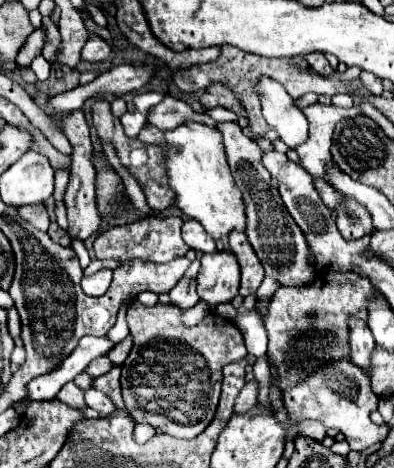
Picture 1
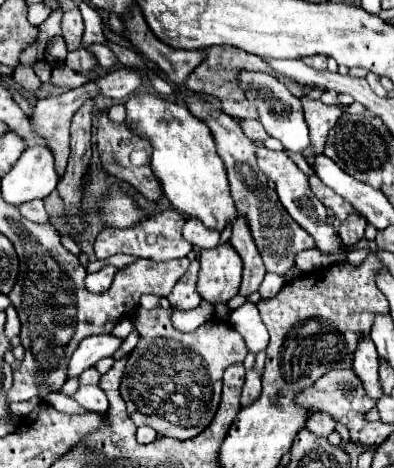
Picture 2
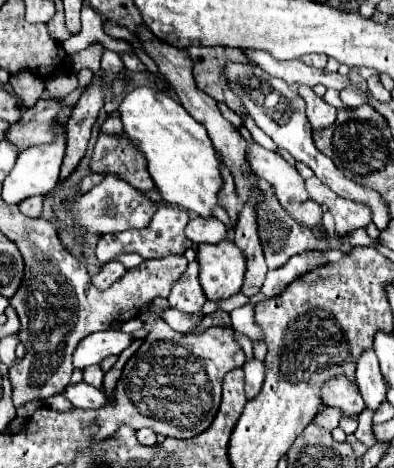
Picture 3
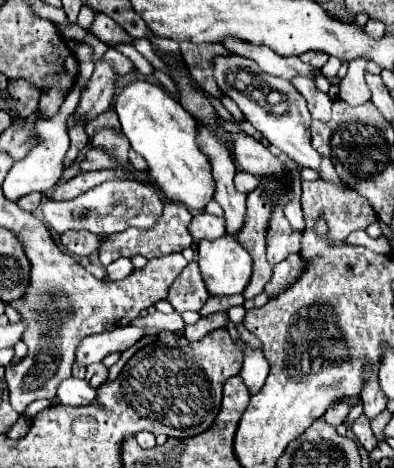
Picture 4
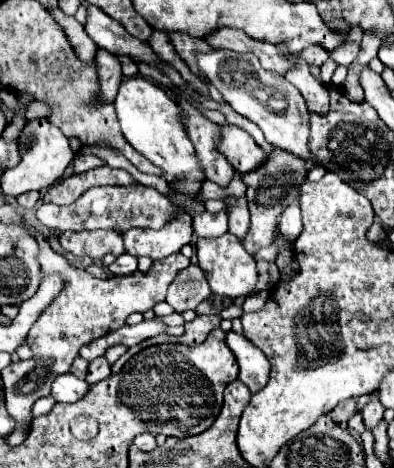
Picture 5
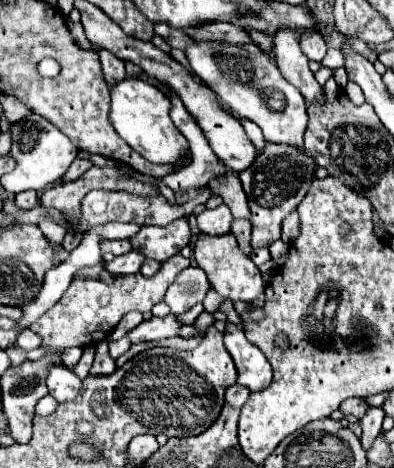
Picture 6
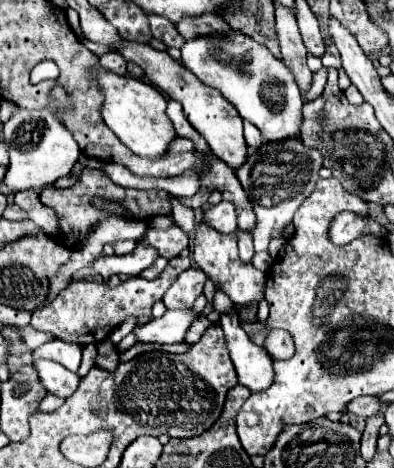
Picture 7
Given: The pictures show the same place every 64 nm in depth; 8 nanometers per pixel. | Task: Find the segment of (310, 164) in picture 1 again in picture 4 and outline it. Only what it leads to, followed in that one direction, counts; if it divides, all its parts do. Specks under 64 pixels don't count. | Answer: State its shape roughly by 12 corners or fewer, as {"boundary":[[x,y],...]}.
{"boundary":[[298,76],[292,80],[306,98],[312,118],[328,122],[332,102],[312,80]]}

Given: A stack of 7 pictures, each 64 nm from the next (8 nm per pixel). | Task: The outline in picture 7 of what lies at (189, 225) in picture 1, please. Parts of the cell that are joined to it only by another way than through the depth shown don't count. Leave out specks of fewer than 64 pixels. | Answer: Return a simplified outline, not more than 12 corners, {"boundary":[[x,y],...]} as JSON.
{"boundary":[[230,202],[204,210],[210,228],[232,234],[238,226]]}

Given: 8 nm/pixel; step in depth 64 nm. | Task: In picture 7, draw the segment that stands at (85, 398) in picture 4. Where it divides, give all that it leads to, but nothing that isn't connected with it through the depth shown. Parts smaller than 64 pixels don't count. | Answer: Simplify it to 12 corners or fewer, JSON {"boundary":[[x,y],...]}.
{"boundary":[[36,360],[42,386],[58,398],[76,392],[80,376],[52,360]]}

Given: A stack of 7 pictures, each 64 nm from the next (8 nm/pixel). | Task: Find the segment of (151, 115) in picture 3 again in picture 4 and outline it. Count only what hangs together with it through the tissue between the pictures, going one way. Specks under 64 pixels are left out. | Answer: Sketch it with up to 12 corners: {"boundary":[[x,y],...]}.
{"boundary":[[150,82],[116,114],[164,198],[204,210],[214,196],[196,120]]}

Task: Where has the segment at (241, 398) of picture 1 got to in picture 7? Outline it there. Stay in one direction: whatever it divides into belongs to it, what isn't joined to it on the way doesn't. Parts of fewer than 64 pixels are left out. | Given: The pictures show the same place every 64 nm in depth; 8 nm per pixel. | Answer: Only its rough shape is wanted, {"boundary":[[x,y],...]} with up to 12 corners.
{"boundary":[[236,310],[222,314],[238,382],[252,392],[274,382],[272,358],[248,338]]}

